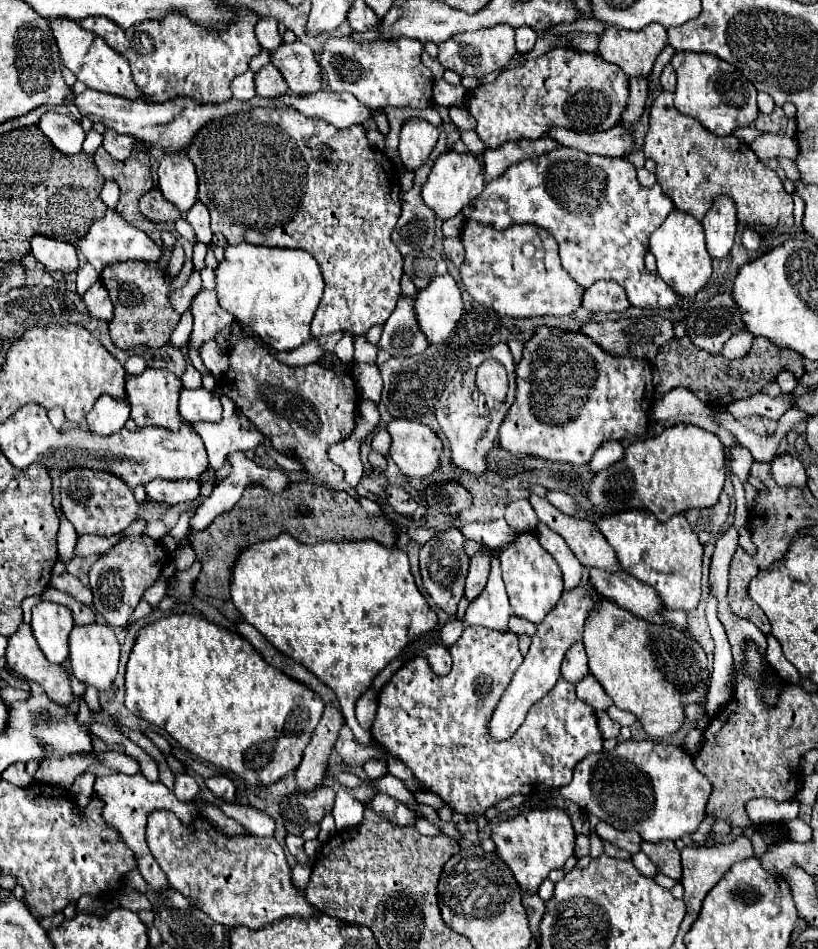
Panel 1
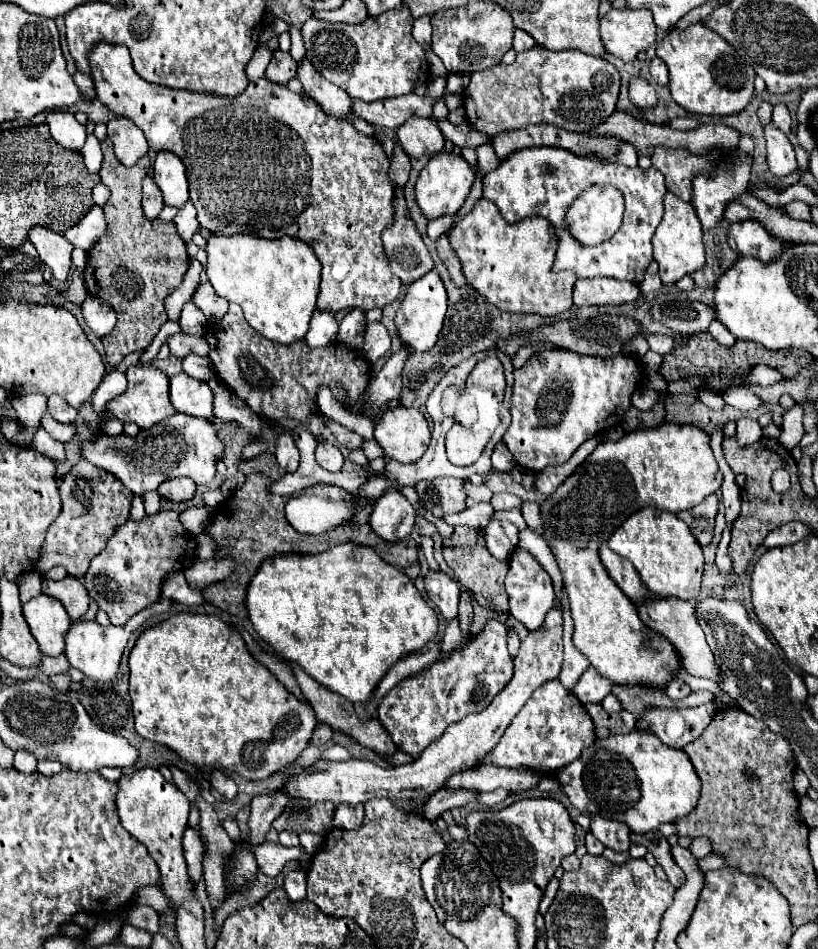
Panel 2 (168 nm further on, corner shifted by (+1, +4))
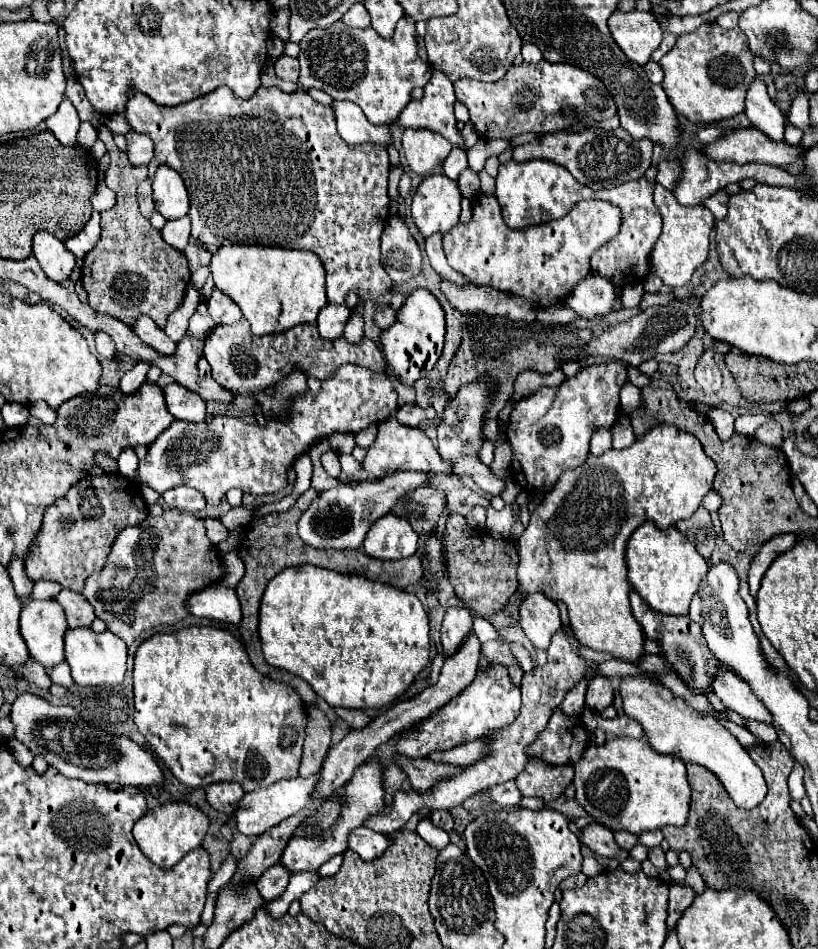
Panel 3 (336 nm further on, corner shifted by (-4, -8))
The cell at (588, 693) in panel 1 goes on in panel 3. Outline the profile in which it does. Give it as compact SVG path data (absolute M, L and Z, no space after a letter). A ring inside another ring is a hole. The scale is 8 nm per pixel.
M596 677L590 685L588 685L588 691L586 691L586 705L600 713L602 709L606 709L608 705L612 705L612 699L614 699L614 687L608 679L604 677Z

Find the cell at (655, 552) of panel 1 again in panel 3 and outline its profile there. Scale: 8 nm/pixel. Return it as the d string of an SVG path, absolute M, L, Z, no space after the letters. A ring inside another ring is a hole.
M644 521L632 533L626 549L626 561L628 561L628 579L634 591L648 603L652 611L664 615L688 615L690 601L704 573L708 571L706 561L676 527L660 531L656 529L656 525L648 521Z

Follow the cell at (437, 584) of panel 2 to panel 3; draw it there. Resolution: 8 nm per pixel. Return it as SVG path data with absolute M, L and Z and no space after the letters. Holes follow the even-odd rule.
M450 607L446 611L446 617L442 621L440 629L440 641L442 641L442 653L446 657L452 657L464 643L464 639L472 633L472 615L468 609Z

